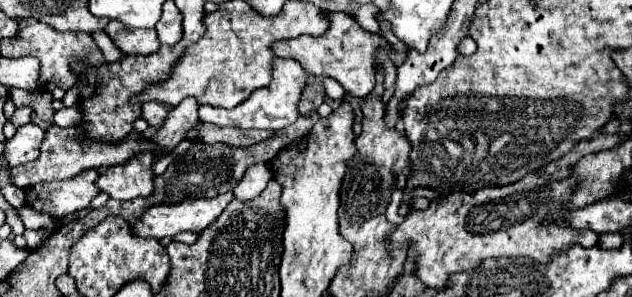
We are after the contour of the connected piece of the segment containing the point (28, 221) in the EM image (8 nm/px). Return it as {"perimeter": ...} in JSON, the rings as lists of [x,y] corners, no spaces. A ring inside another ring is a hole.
{"perimeter":[[[26,204],[16,208],[16,214],[22,218],[26,230],[44,230],[44,232],[50,232],[50,230],[56,228],[56,222],[48,214],[36,212],[36,210],[28,208]]]}

